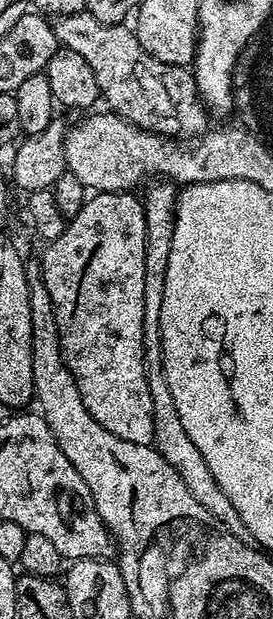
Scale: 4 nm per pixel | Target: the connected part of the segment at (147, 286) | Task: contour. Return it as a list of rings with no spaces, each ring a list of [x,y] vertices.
[[[154,182],[147,190],[146,196],[141,197],[142,209],[144,210],[144,328],[142,330],[142,349],[144,350],[144,374],[148,378],[148,394],[152,394],[152,434],[154,439],[152,446],[184,478],[184,486],[192,490],[192,498],[212,514],[212,518],[218,521],[227,532],[237,540],[246,540],[248,533],[236,506],[224,494],[220,482],[212,478],[212,470],[208,470],[208,462],[204,462],[204,454],[196,450],[196,442],[188,438],[188,430],[184,430],[184,422],[180,422],[180,410],[176,410],[176,401],[172,398],[172,390],[168,390],[168,378],[164,374],[164,342],[162,341],[162,331],[160,330],[160,306],[164,306],[164,278],[168,274],[168,254],[172,254],[172,234],[174,233],[174,212],[178,208],[179,189],[170,182]]]

